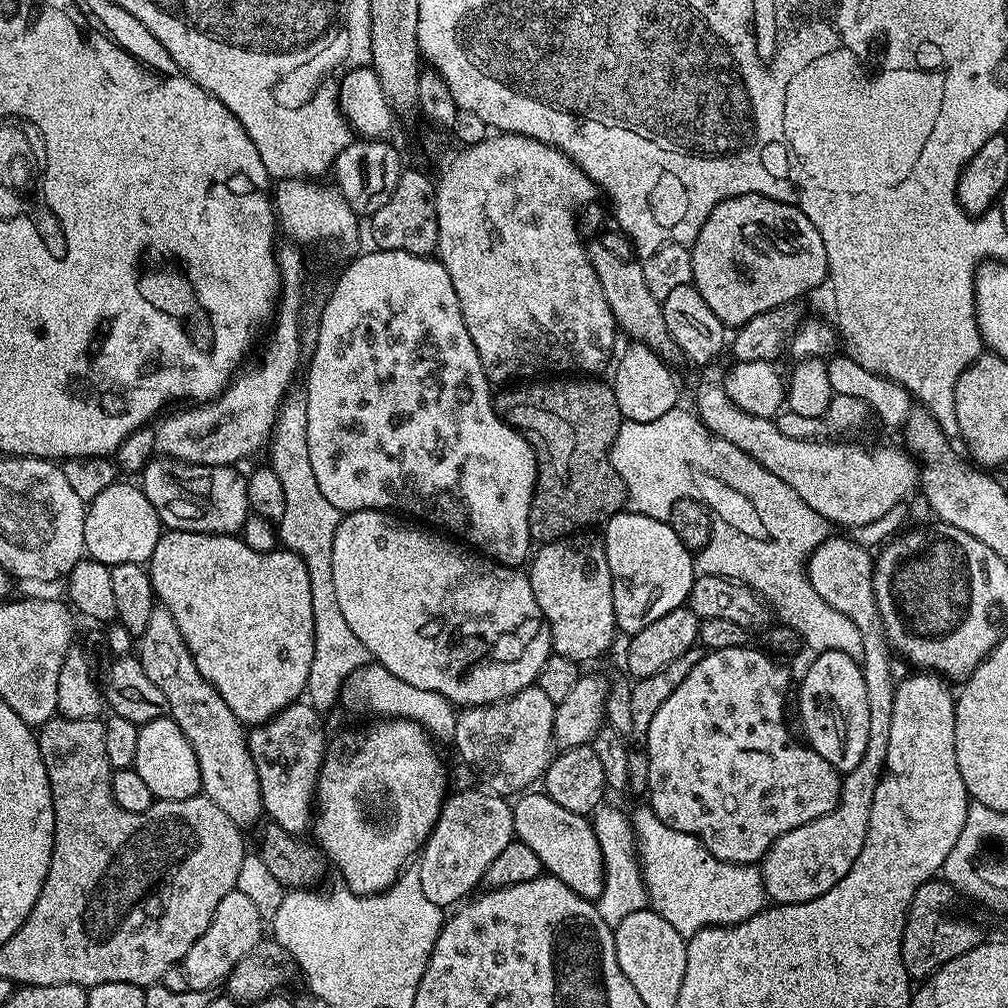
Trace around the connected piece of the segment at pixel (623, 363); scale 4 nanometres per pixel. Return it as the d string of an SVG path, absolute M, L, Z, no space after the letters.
M632 342L632 345L619 353L615 361L616 373L610 377L614 398L618 398L618 410L625 421L634 424L655 424L663 421L668 412L680 400L680 388L672 377L669 365L663 356L643 342Z

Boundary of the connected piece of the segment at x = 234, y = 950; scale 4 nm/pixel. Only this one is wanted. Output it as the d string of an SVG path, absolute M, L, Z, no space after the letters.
M237 890L226 894L222 902L218 902L218 910L214 910L214 918L210 926L206 926L206 934L190 946L190 950L184 955L182 969L184 968L184 980L189 989L194 992L211 993L225 983L229 974L258 946L258 942L265 935L266 924L260 921L260 908L247 896L243 890Z

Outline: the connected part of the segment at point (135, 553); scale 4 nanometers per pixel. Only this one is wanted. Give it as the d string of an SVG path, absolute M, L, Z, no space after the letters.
M115 482L96 498L86 504L84 514L84 551L89 557L109 566L114 564L147 565L154 554L154 546L158 546L162 535L162 525L154 506L150 506L150 498L135 483L122 484Z

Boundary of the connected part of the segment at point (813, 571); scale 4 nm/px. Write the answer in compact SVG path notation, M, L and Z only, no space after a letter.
M830 536L812 552L807 573L815 592L830 606L846 614L859 628L863 638L861 668L866 681L870 709L869 737L858 766L841 779L840 803L830 814L816 818L806 826L780 835L760 862L765 895L776 904L805 904L828 893L849 873L857 861L869 832L870 811L881 774L884 772L890 744L896 678L892 676L892 647L884 639L874 592L875 559L867 547L855 539Z

